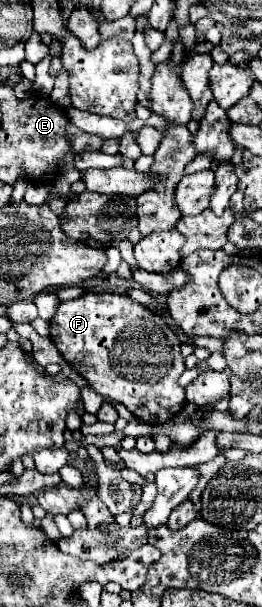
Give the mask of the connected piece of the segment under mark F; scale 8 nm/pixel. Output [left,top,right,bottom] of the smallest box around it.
[49,291,185,425]

